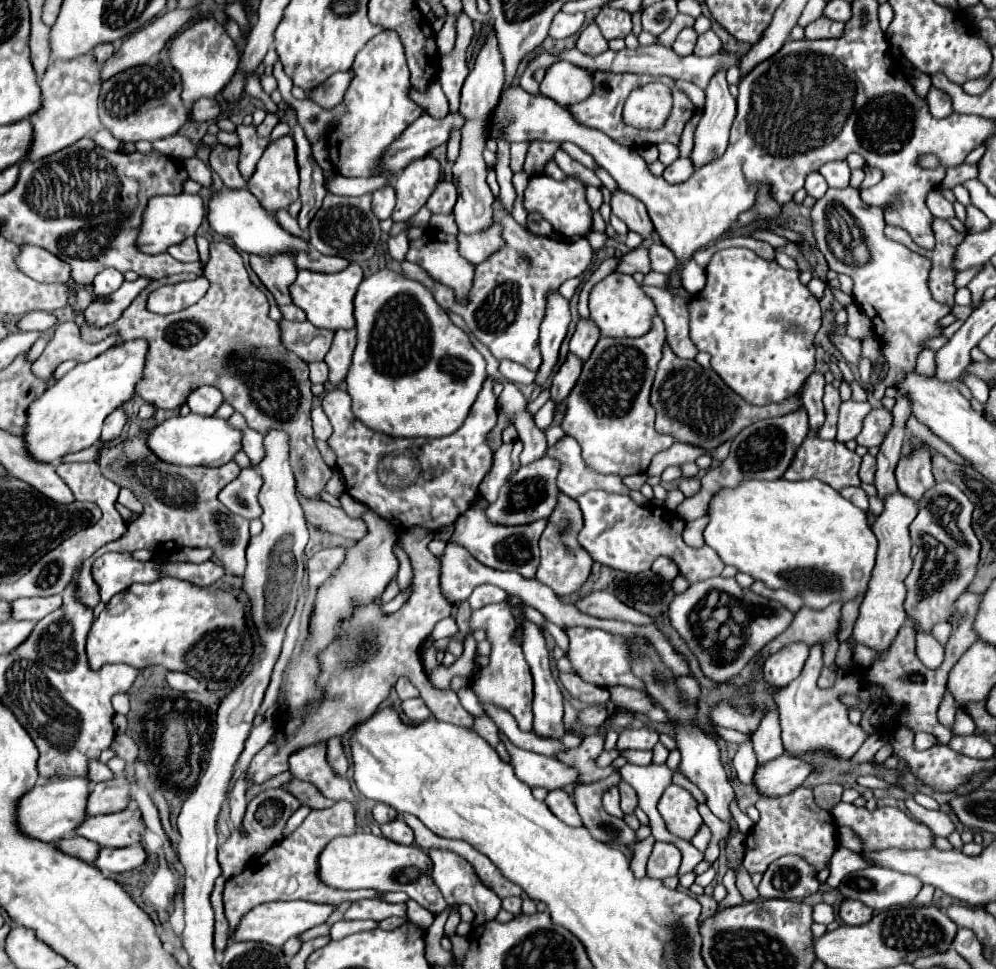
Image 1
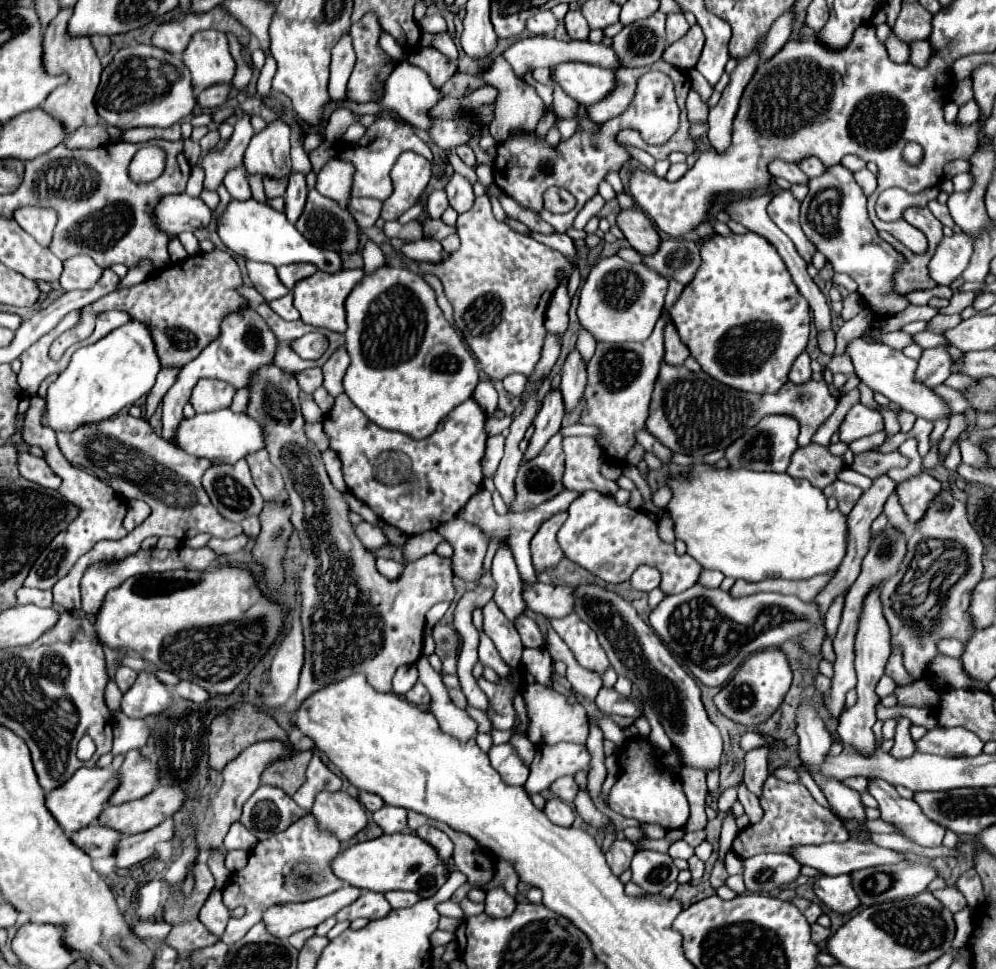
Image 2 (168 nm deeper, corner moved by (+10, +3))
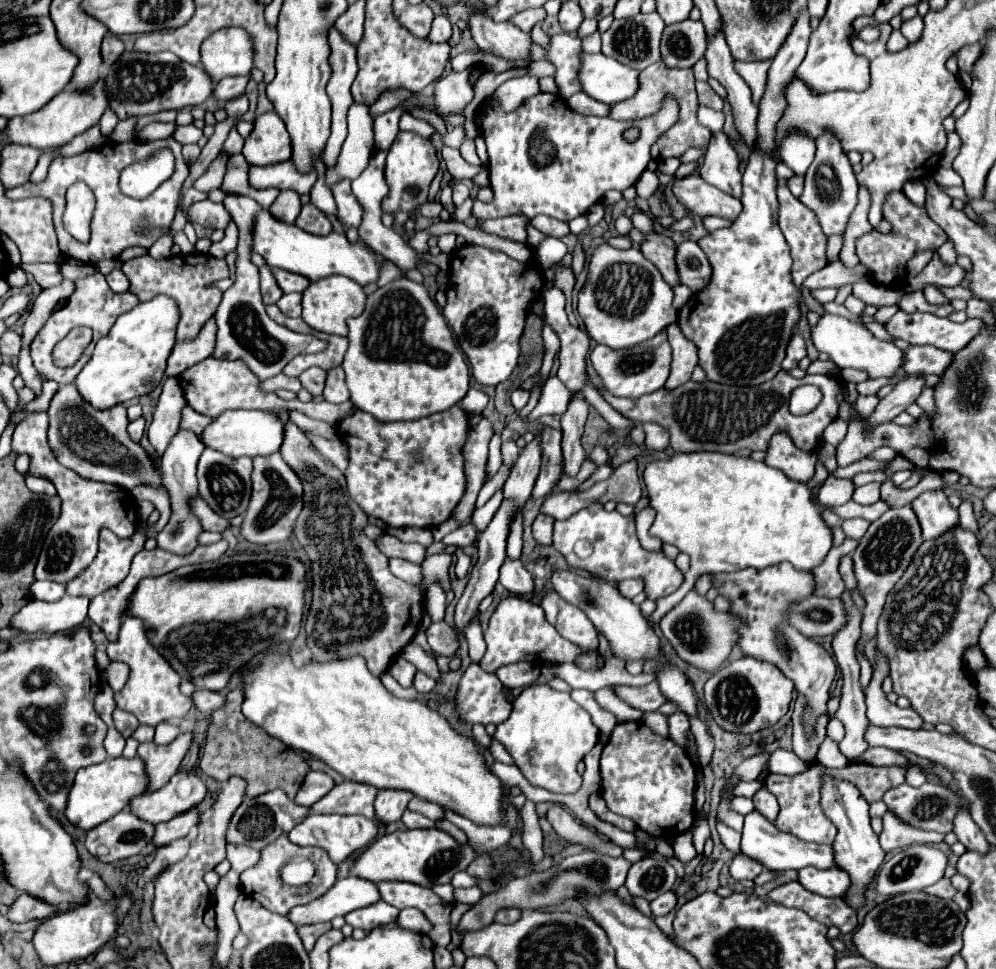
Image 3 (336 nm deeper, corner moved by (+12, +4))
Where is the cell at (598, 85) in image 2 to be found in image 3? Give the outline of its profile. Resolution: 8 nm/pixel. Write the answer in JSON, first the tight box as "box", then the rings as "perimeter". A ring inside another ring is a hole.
{"box":[577,52,637,104],"perimeter":[[[581,52],[581,68],[577,70],[583,92],[603,104],[615,104],[635,94],[637,70],[619,64],[605,54]]]}

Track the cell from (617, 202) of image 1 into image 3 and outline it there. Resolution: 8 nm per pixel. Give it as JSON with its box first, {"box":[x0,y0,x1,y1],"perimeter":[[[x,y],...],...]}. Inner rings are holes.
{"box":[641,232,679,286],"perimeter":[[[649,232],[645,234],[645,240],[641,242],[641,252],[643,256],[657,266],[661,276],[665,278],[667,284],[675,286],[679,284],[679,276],[675,270],[675,242],[659,232]]]}

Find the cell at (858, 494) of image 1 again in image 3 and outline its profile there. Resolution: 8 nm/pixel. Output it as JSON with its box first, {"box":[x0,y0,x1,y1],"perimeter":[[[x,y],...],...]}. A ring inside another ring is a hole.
{"box":[819,474,855,506],"perimeter":[[[829,474],[829,478],[823,482],[819,490],[819,500],[827,506],[843,506],[851,500],[853,492],[855,492],[855,486],[851,480],[841,480]]]}

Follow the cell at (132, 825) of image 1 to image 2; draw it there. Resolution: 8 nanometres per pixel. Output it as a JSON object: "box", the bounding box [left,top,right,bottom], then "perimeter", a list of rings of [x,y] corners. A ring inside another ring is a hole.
{"box":[99,785,187,835],"perimeter":[[[159,785],[143,799],[127,801],[121,805],[107,805],[99,815],[99,825],[111,825],[123,835],[143,833],[159,825],[165,817],[177,813],[187,799],[187,793],[175,785]]]}

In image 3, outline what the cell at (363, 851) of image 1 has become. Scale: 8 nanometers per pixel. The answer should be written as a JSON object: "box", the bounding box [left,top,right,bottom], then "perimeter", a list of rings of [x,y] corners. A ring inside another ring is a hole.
{"box":[351,830,475,888],"perimeter":[[[395,830],[367,846],[351,864],[351,874],[373,884],[379,882],[413,882],[423,888],[451,882],[453,874],[467,870],[475,854],[469,844],[457,844],[449,834],[433,830]]]}

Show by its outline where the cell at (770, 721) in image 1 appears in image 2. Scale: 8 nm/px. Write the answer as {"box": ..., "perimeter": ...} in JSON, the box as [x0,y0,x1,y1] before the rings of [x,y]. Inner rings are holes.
{"box":[745,749,769,797],"perimeter":[[[753,749],[747,751],[745,755],[745,785],[751,793],[761,797],[763,793],[763,783],[769,777],[769,767],[767,767],[767,749]]]}

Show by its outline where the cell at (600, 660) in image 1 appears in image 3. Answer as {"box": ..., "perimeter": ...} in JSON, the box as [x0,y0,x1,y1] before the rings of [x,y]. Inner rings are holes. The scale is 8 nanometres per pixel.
{"box":[541,592,599,652],"perimeter":[[[557,592],[547,594],[543,598],[541,606],[545,610],[547,622],[553,624],[565,640],[577,644],[585,652],[597,652],[599,650],[597,630],[577,606],[567,604]]]}

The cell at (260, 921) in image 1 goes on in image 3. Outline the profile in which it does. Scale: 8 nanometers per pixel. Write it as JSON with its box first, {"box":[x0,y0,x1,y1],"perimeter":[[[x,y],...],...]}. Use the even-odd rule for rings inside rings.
{"box":[287,876,381,926],"perimeter":[[[349,876],[343,880],[337,880],[325,896],[305,906],[291,908],[287,918],[293,920],[295,926],[329,922],[335,916],[345,916],[351,910],[375,904],[379,898],[381,896],[375,884],[369,884],[369,880],[363,880],[363,878]]]}

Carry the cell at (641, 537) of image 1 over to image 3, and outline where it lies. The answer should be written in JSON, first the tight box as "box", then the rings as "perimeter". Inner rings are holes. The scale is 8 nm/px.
{"box":[553,504,683,600],"perimeter":[[[591,504],[567,520],[555,522],[553,548],[561,552],[569,566],[591,572],[607,582],[621,582],[627,578],[645,576],[645,592],[651,600],[675,592],[683,584],[683,572],[663,552],[651,552],[641,548],[635,536],[635,516],[623,516],[617,510],[607,512],[601,504]],[[581,544],[591,544],[591,554],[581,550]]]}

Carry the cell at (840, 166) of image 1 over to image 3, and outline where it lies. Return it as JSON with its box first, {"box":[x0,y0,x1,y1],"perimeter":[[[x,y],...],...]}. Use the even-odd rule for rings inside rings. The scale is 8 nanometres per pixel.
{"box":[779,134,815,176],"perimeter":[[[791,134],[785,138],[785,142],[779,148],[781,160],[799,176],[803,176],[807,172],[807,168],[813,162],[815,156],[815,140],[799,136],[799,134]]]}

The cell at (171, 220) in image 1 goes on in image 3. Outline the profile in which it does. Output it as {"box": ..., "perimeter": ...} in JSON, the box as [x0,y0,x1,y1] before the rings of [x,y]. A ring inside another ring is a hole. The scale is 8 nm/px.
{"box":[187,200,231,228],"perimeter":[[[203,200],[197,204],[191,204],[187,208],[187,216],[191,224],[199,224],[203,228],[225,228],[231,220],[231,214],[225,210],[223,204],[215,204],[211,200]]]}

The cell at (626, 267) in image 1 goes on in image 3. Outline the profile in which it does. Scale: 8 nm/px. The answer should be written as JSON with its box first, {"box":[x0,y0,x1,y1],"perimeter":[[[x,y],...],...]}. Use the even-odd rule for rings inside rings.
{"box":[675,240,711,292],"perimeter":[[[691,240],[681,242],[677,246],[675,262],[677,262],[677,274],[681,284],[689,286],[693,292],[699,292],[709,282],[711,266],[697,242]]]}

